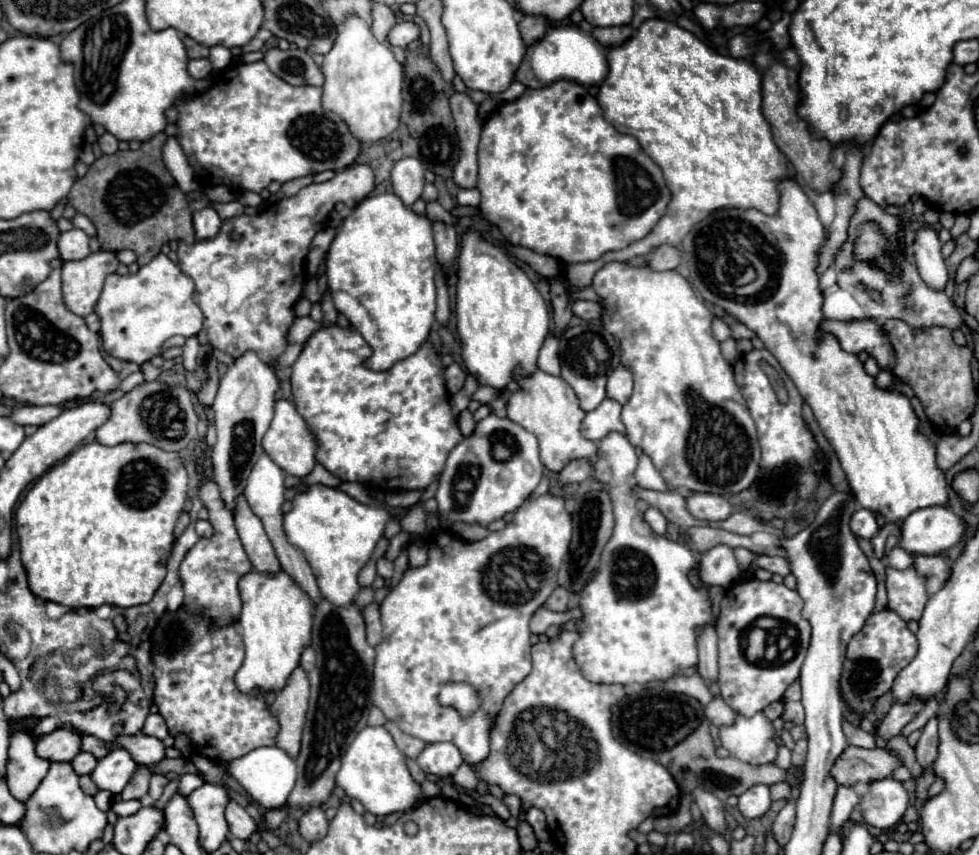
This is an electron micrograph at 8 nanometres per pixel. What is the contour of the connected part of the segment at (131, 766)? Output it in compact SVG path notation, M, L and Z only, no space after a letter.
M114 749L106 757L98 759L94 773L90 775L98 789L120 793L136 771L136 763L124 749Z

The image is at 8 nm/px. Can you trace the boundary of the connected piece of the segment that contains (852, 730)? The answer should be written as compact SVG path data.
M844 717L844 721L842 721L842 729L844 729L846 739L848 739L852 745L856 745L856 747L866 747L866 749L874 749L874 747L876 747L874 737L872 737L870 733L864 733L858 725L854 725L854 723L848 721L846 717Z

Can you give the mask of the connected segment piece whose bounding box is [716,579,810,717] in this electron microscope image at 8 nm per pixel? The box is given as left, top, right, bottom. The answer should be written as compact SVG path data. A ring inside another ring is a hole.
M748 579L748 581L740 581L734 587L730 587L722 599L722 609L720 609L720 617L716 621L716 631L718 631L718 649L720 649L720 689L724 693L724 701L740 715L744 717L752 717L754 713L762 711L764 707L768 707L774 701L780 701L784 691L788 689L790 683L794 683L800 675L800 667L804 663L806 657L806 649L808 649L808 641L810 641L810 625L808 621L802 619L800 611L802 611L802 599L798 595L798 591L788 589L786 585L778 585L774 581L760 581L760 579ZM762 615L770 615L776 617L780 621L792 623L798 629L798 653L792 661L788 661L786 665L774 665L774 667L760 667L754 665L750 661L746 661L742 649L740 649L740 635L742 631L758 617Z

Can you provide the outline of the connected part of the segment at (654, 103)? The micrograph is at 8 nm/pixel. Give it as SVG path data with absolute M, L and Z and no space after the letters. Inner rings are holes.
M648 19L642 23L642 27L636 31L636 35L632 39L628 39L624 45L620 47L612 47L608 49L608 63L610 63L610 73L606 77L606 81L600 85L600 93L598 93L598 103L600 107L604 109L604 115L606 115L606 121L612 123L620 133L626 133L626 135L632 135L640 141L644 153L648 153L648 157L652 157L652 161L656 161L656 165L660 165L662 173L664 173L664 179L668 181L668 189L672 193L672 201L668 203L668 209L664 213L664 217L656 223L656 227L652 229L652 233L648 237L644 237L642 241L636 241L632 245L628 245L626 249L618 251L616 259L618 261L628 261L636 255L648 255L654 247L662 245L662 243L668 243L668 245L678 245L684 235L692 229L692 225L700 223L702 219L706 219L708 215L712 215L716 209L758 209L766 215L776 215L778 213L778 207L780 207L780 191L778 191L778 185L780 181L786 179L786 167L780 159L780 151L772 139L772 129L770 129L770 123L764 119L762 115L762 109L760 109L760 103L762 103L762 75L760 71L756 69L756 65L748 59L734 59L734 57L724 57L716 51L712 51L706 43L702 43L698 37L694 37L692 33L688 33L686 29L674 25L674 23L668 23L668 21L662 21L662 19Z

